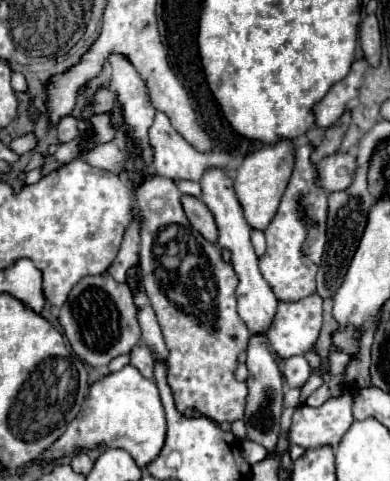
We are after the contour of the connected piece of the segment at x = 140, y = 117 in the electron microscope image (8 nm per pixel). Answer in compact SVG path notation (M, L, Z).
M110 54L108 64L112 66L112 88L118 92L118 102L122 102L126 124L132 128L130 138L146 146L148 128L152 126L156 114L146 82L124 54Z

